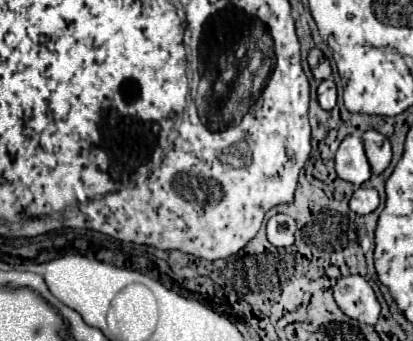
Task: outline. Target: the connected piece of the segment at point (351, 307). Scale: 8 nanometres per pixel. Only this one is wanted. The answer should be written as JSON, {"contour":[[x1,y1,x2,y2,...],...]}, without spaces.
{"contour":[[360,275,340,277,334,285,336,305,352,319,374,325,380,315,380,303,370,283]]}

